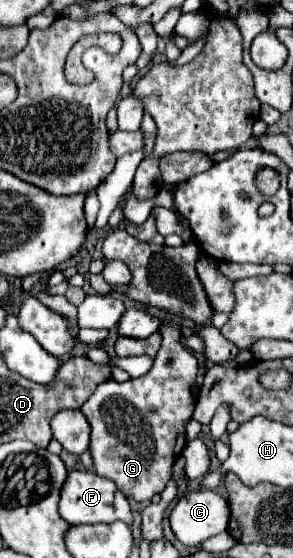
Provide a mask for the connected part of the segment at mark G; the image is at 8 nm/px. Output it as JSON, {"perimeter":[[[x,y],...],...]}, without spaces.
{"perimeter":[[[176,322],[162,324],[160,334],[164,338],[162,348],[146,376],[122,384],[106,380],[80,408],[92,426],[90,452],[96,474],[110,478],[120,492],[136,502],[150,500],[164,490],[172,466],[186,446],[184,424],[194,412],[190,388],[198,376],[198,360],[178,344],[180,330]]]}

